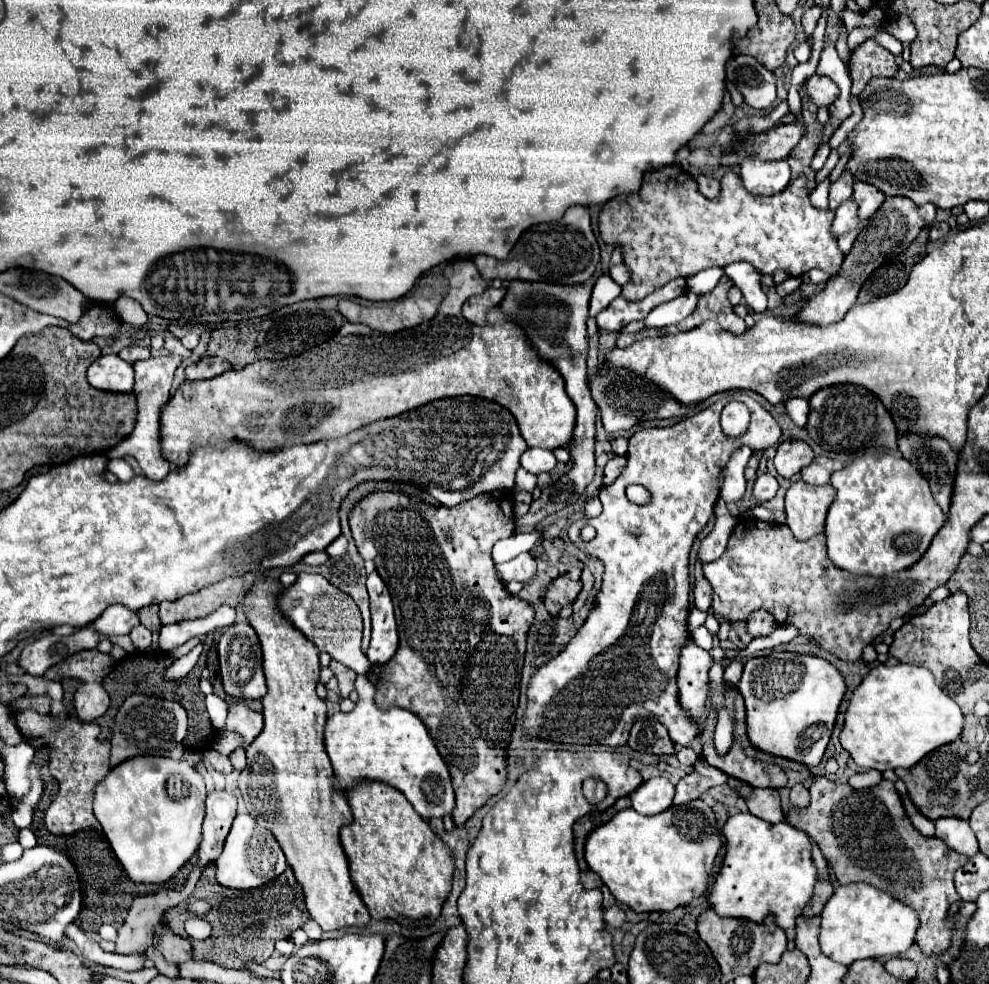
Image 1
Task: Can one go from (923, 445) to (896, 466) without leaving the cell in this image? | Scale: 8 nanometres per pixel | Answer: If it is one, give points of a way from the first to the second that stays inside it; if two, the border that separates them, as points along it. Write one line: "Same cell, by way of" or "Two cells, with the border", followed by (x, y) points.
Two cells, with the border (905, 459), (912, 463), (916, 470), (920, 470), (920, 474), (924, 475), (924, 478), (929, 482), (935, 501), (944, 511), (944, 514), (947, 515)

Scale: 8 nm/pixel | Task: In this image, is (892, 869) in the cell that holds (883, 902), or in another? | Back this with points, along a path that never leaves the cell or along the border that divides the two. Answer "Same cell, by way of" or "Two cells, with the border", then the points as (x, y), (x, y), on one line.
Two cells, with the border (841, 884), (865, 882), (879, 888), (881, 891), (886, 891), (901, 903), (908, 904), (909, 907), (914, 908), (919, 920), (915, 944)

